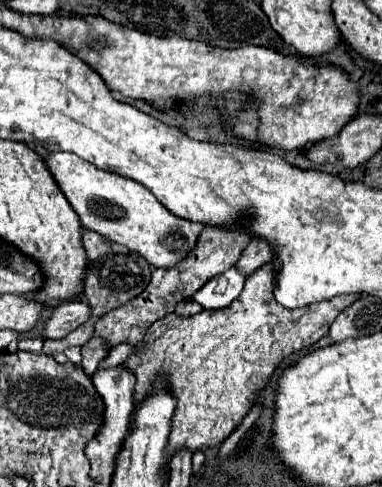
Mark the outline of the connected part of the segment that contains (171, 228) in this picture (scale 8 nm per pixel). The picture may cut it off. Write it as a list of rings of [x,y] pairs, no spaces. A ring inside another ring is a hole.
[[[49,152],[43,162],[63,190],[71,208],[77,212],[83,228],[101,234],[103,238],[123,244],[141,254],[155,268],[171,268],[183,260],[197,244],[199,232],[205,228],[195,222],[185,222],[165,210],[157,198],[139,182],[123,178],[115,172],[99,170],[91,162],[81,160],[71,152]]]

